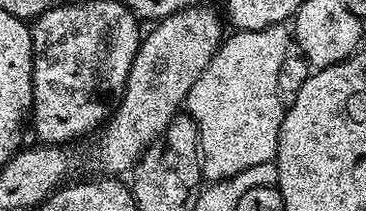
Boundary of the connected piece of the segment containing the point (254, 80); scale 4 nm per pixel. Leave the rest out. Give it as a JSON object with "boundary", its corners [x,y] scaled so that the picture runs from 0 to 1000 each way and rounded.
{"boundary":[[[770,118],[738,133],[732,156],[639,156],[631,185],[626,171],[615,190],[612,251],[587,261],[552,360],[525,403],[503,507],[541,602],[555,853],[604,858],[645,839],[645,820],[667,820],[667,801],[689,801],[689,782],[751,768],[776,540],[765,460],[754,460],[754,384],[765,351],[765,308],[776,308],[795,223],[795,152]]]}

